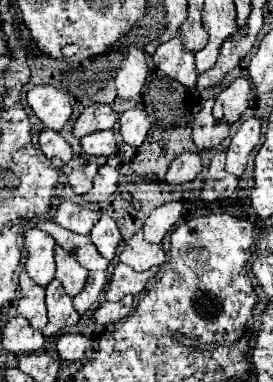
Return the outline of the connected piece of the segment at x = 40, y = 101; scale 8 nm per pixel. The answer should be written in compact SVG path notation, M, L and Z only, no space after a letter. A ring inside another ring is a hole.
M36 85L28 91L28 105L34 115L48 127L60 131L72 115L70 97L50 85Z

